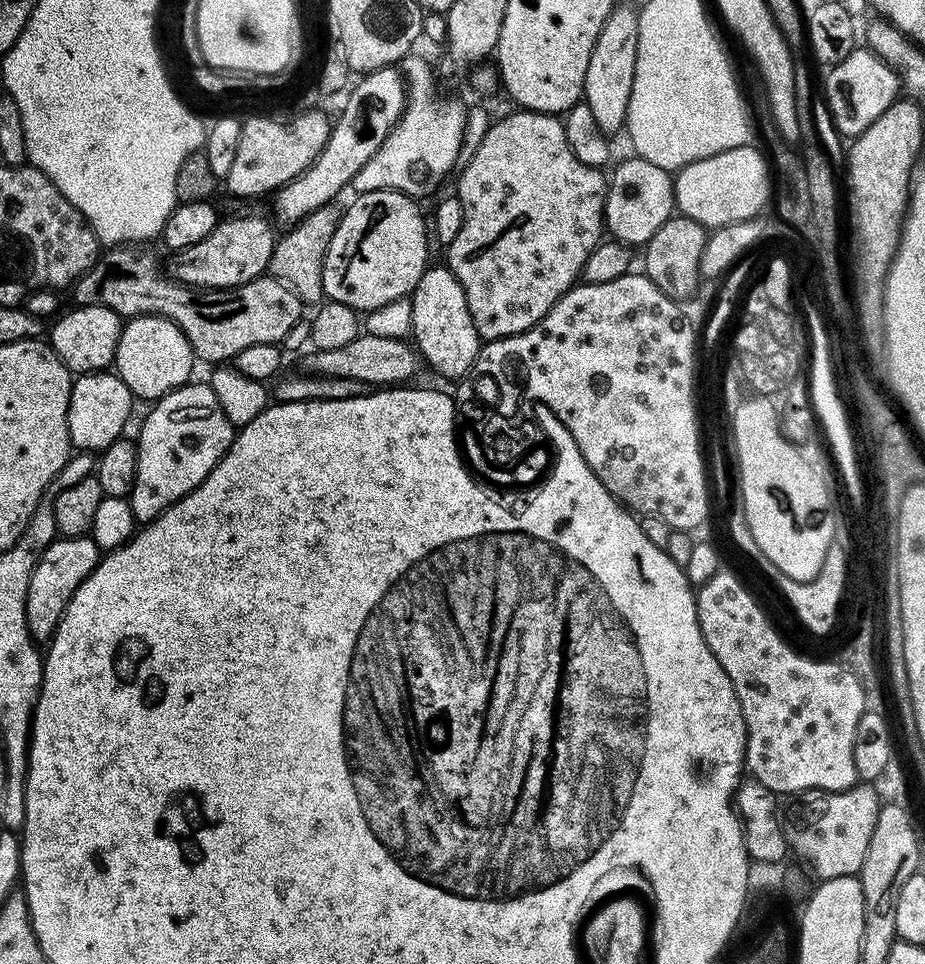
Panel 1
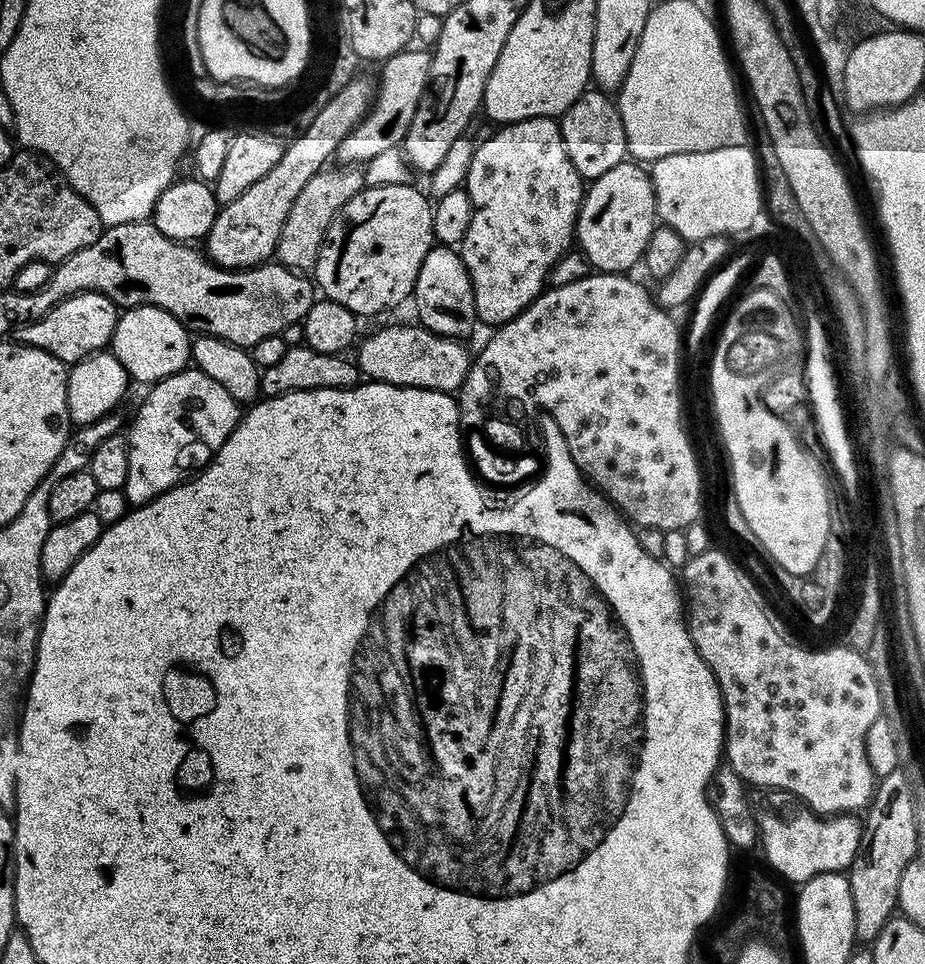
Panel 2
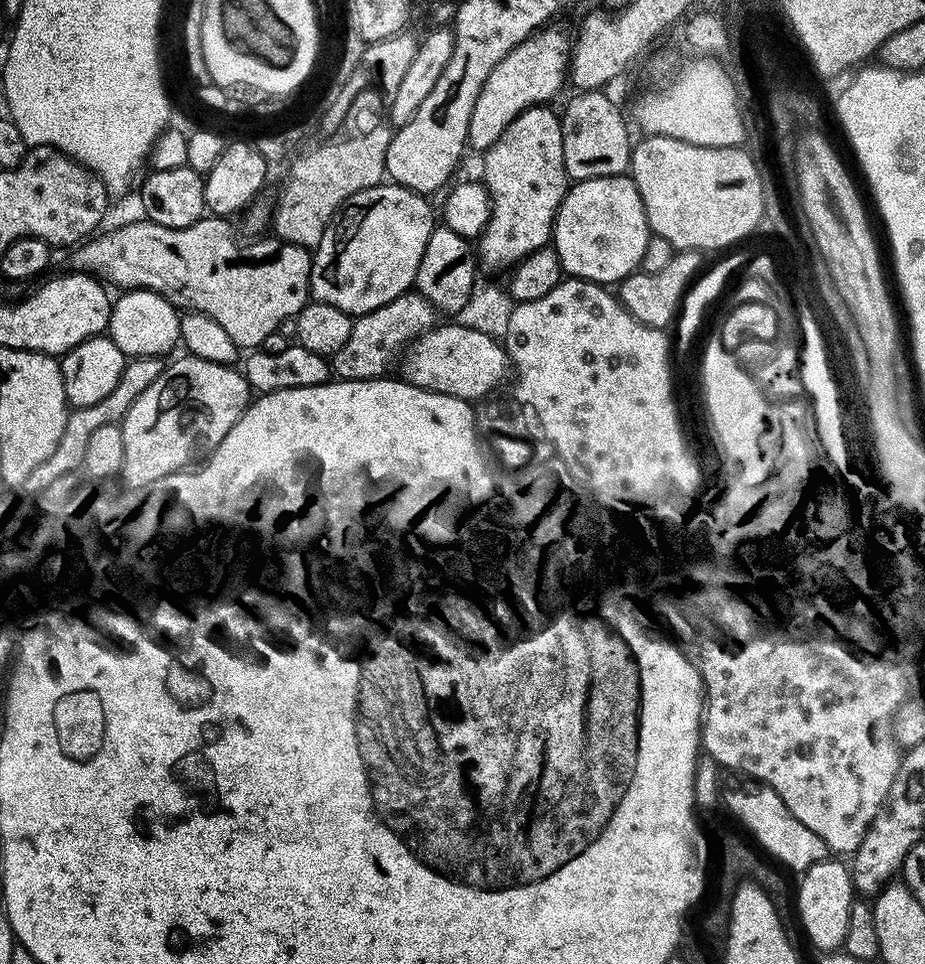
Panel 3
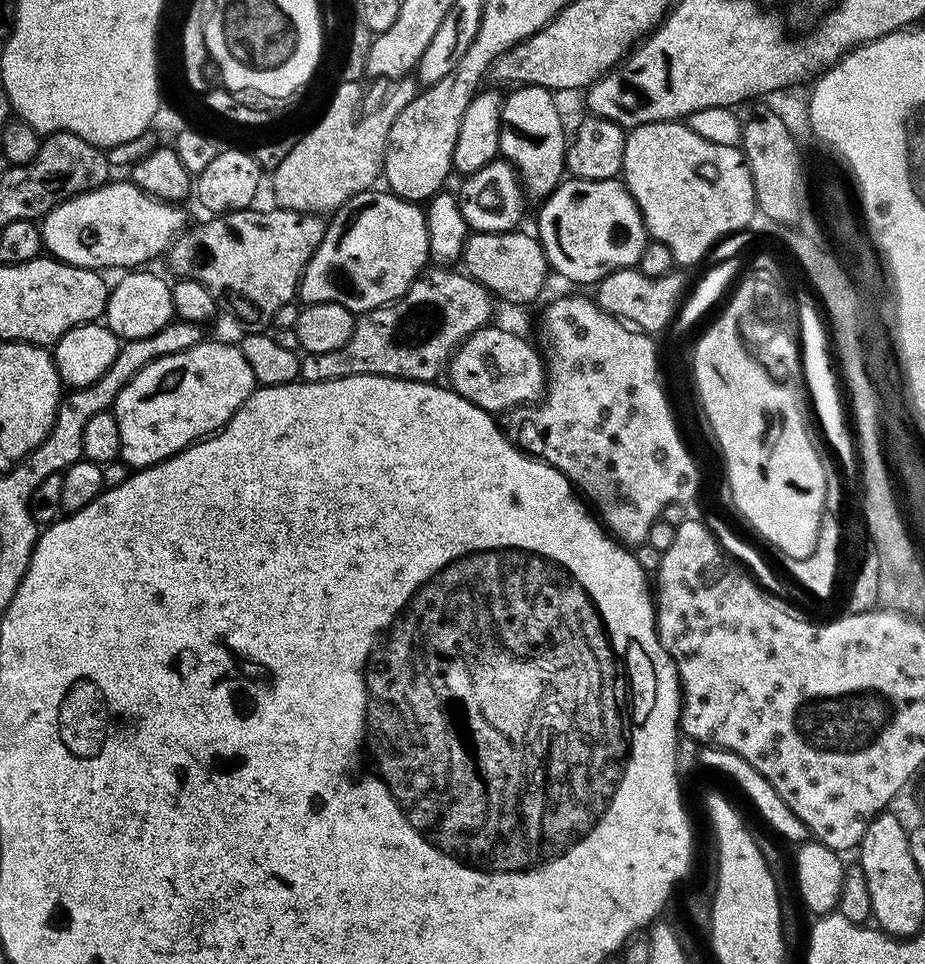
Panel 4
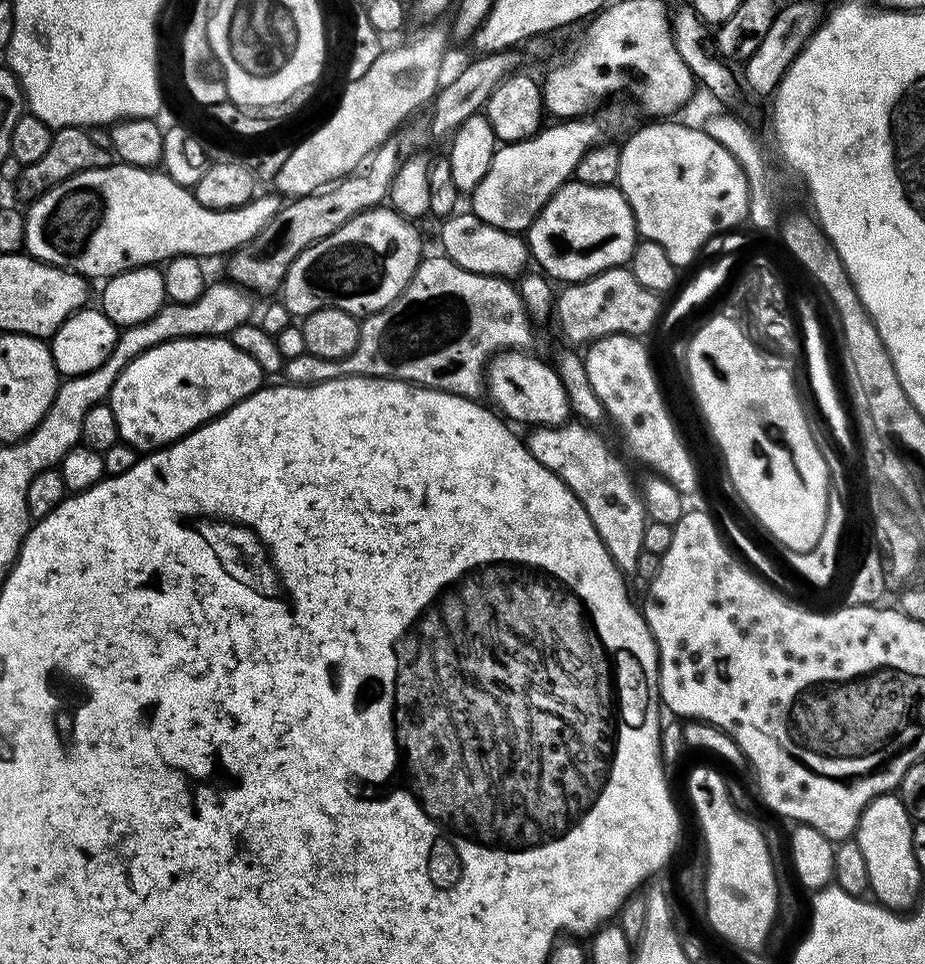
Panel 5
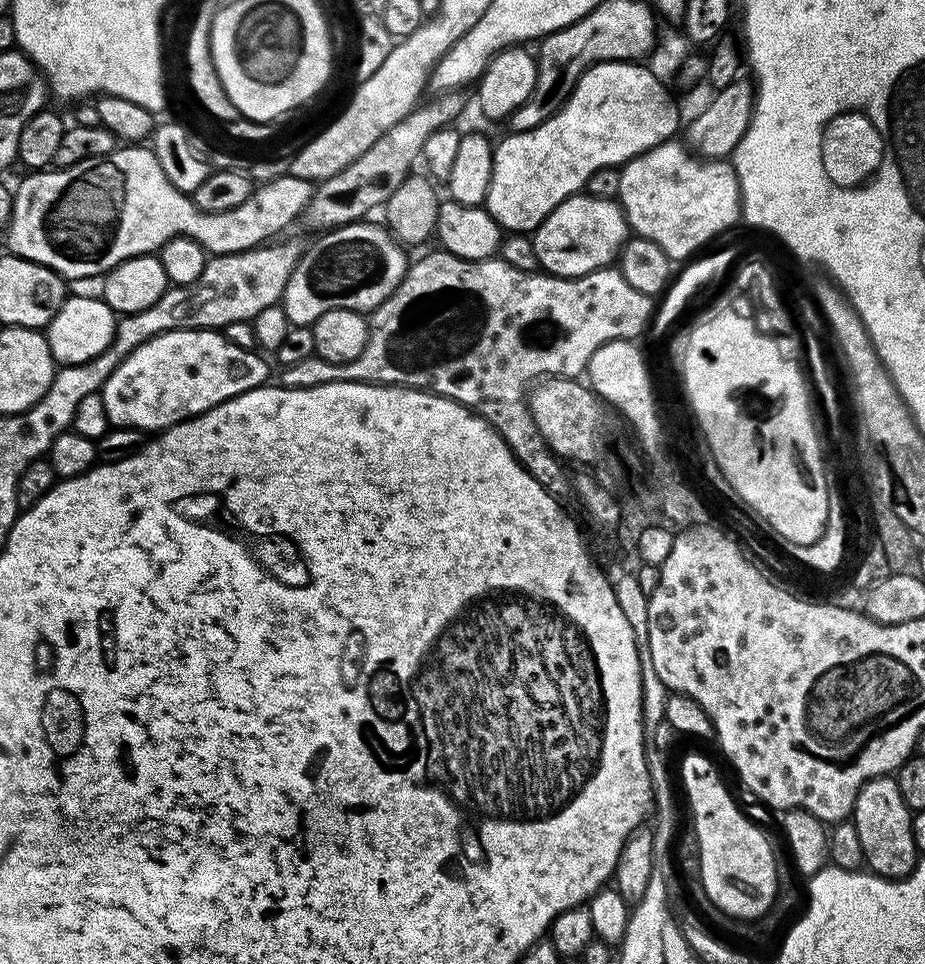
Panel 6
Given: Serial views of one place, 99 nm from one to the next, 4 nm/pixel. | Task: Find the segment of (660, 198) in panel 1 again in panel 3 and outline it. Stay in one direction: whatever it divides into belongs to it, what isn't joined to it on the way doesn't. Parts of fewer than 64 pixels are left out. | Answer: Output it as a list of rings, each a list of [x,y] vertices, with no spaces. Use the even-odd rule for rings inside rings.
[[[623,174],[575,181],[556,215],[551,243],[560,259],[561,269],[569,277],[616,286],[640,268],[649,235],[646,210],[638,194],[638,186],[631,175]]]

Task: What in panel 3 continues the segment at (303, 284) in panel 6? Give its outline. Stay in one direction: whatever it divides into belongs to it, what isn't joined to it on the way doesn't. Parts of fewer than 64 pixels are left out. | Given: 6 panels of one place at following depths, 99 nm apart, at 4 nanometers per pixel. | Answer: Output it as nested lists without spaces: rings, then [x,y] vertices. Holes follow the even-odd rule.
[[[381,182],[349,197],[329,222],[320,244],[314,249],[311,295],[330,306],[338,306],[338,310],[355,318],[370,310],[378,310],[378,306],[386,306],[386,302],[394,302],[394,298],[409,291],[415,285],[418,266],[434,227],[432,208],[424,200],[427,199],[421,193],[391,182]]]

